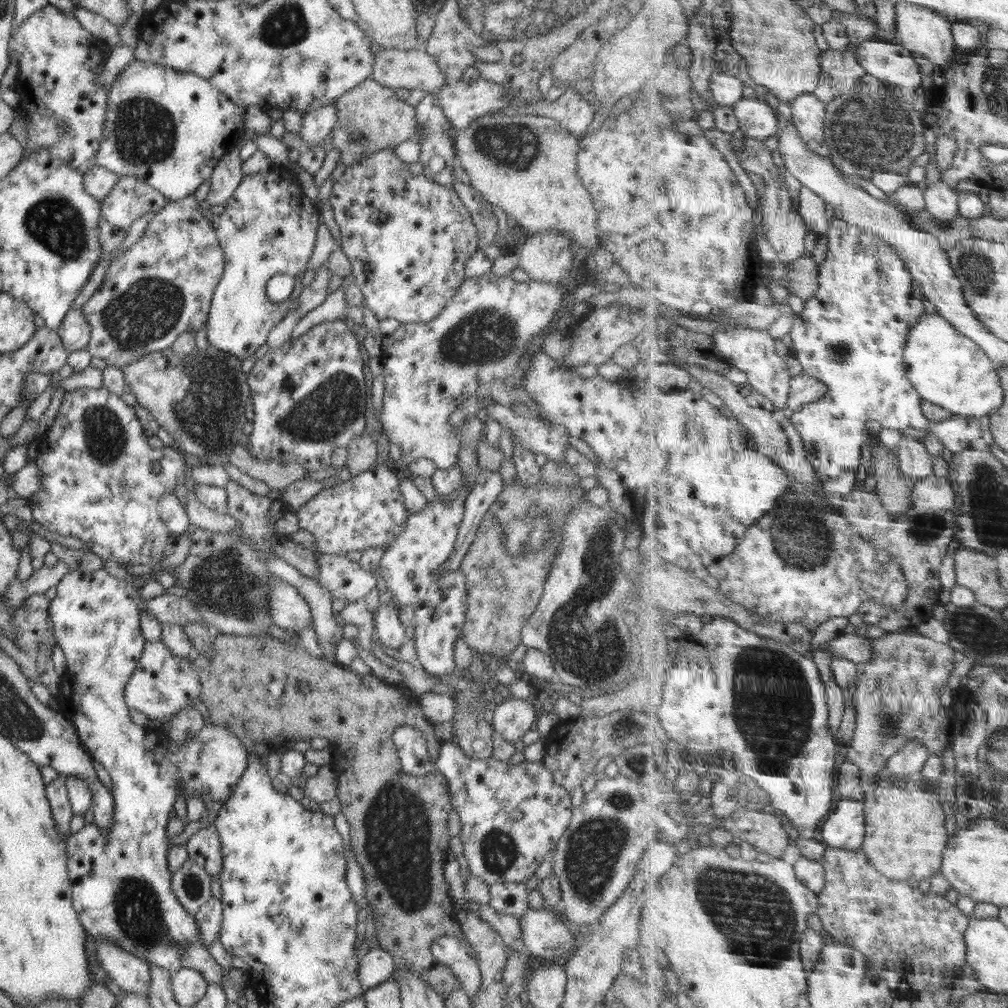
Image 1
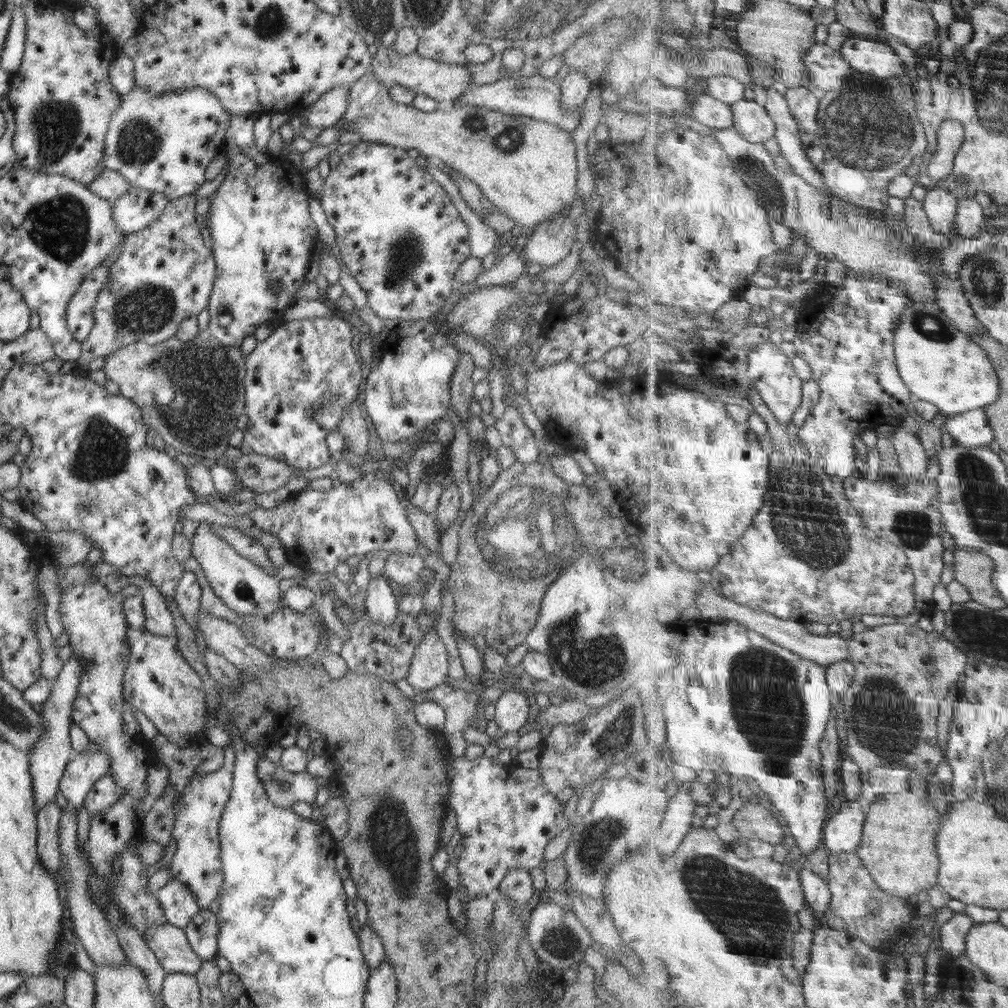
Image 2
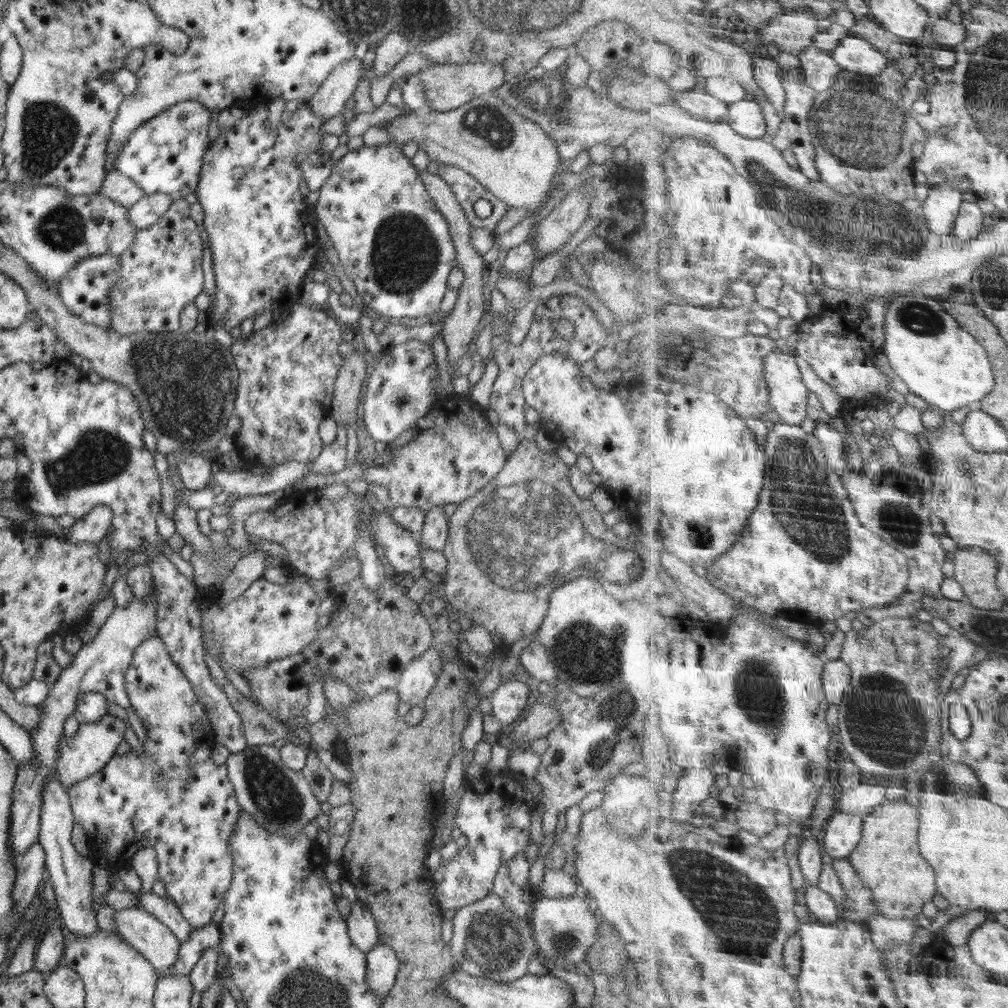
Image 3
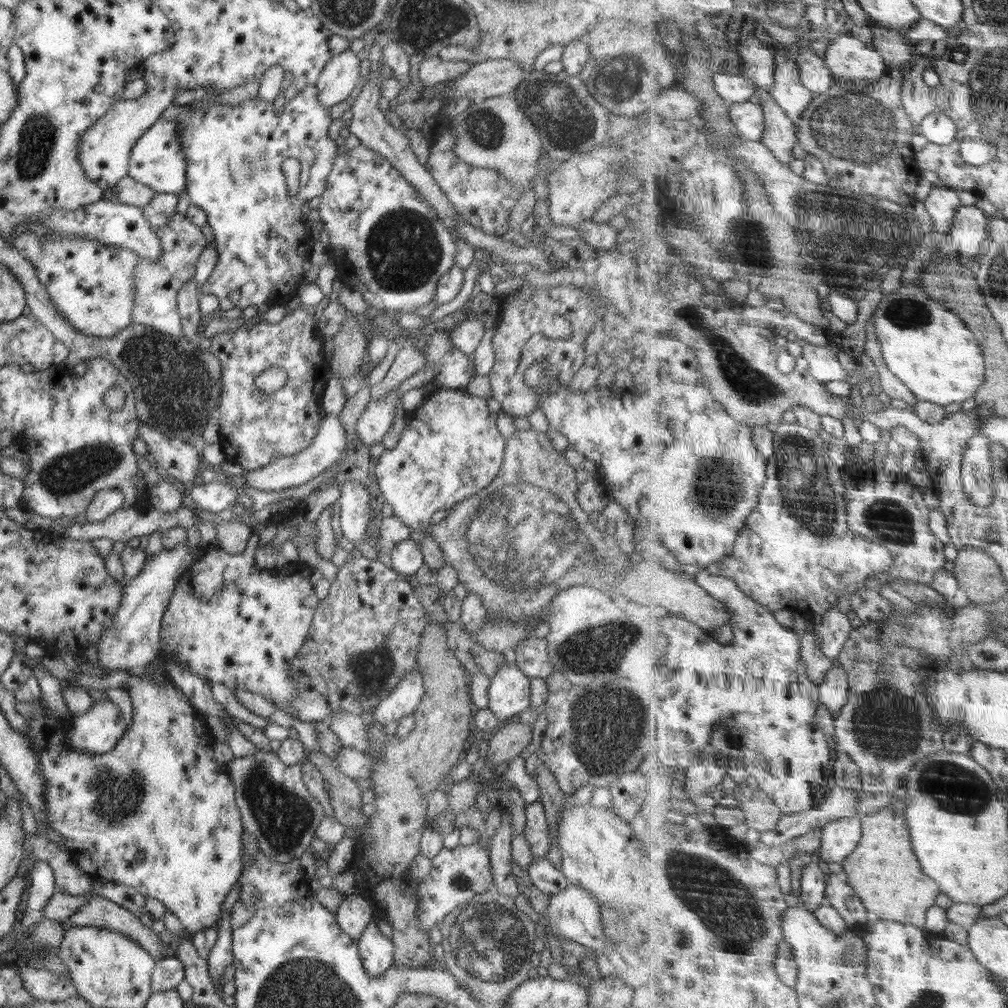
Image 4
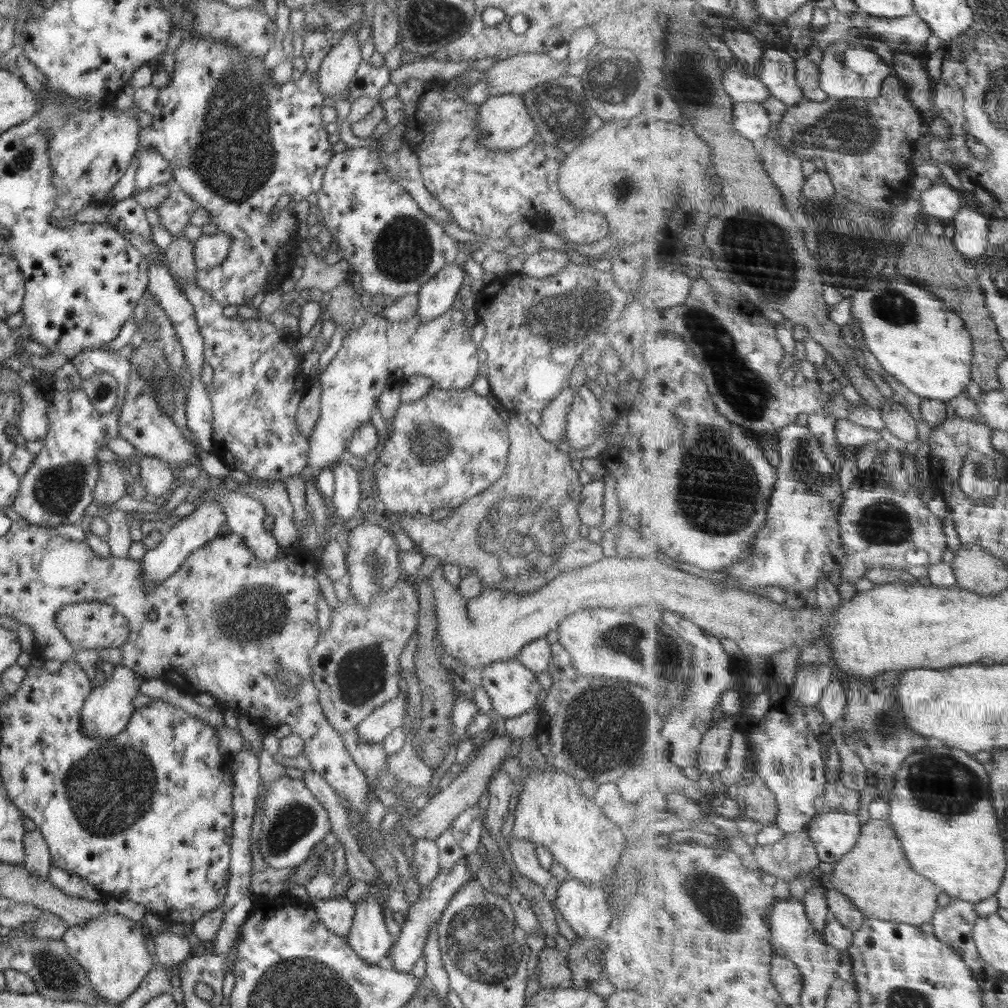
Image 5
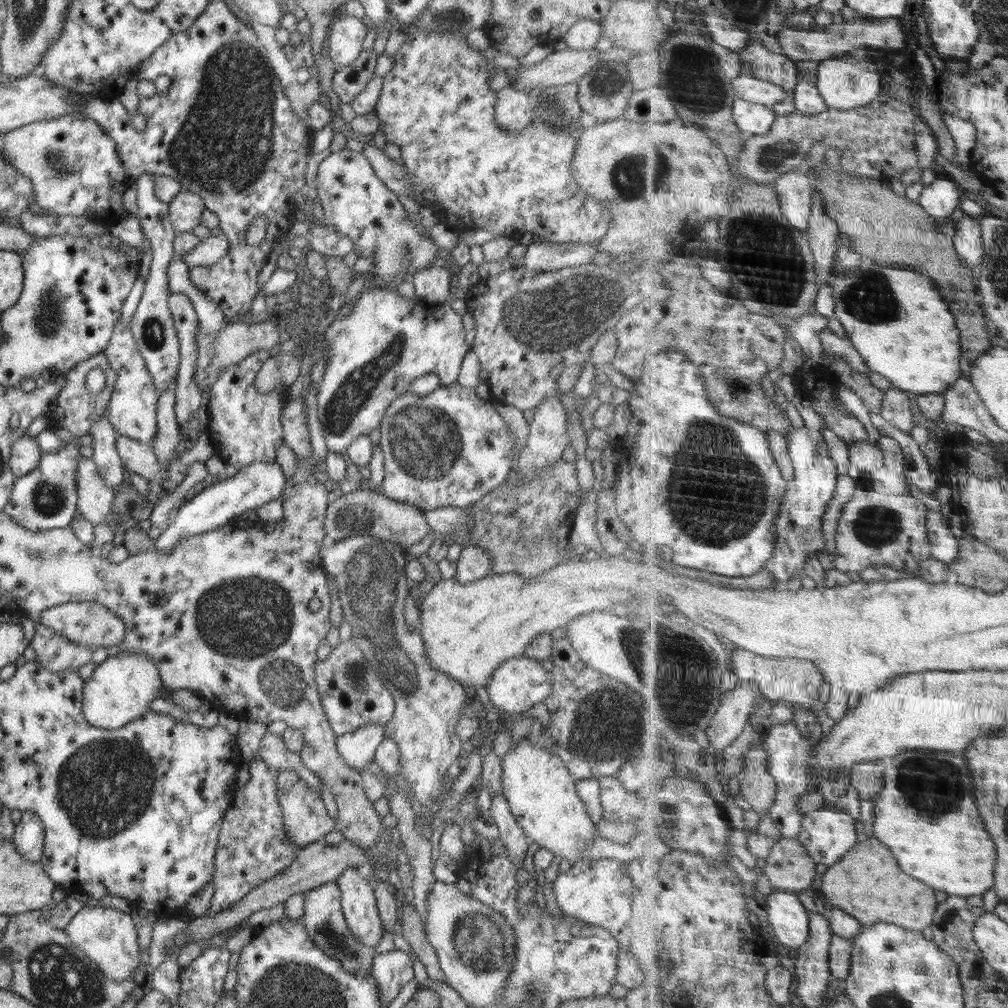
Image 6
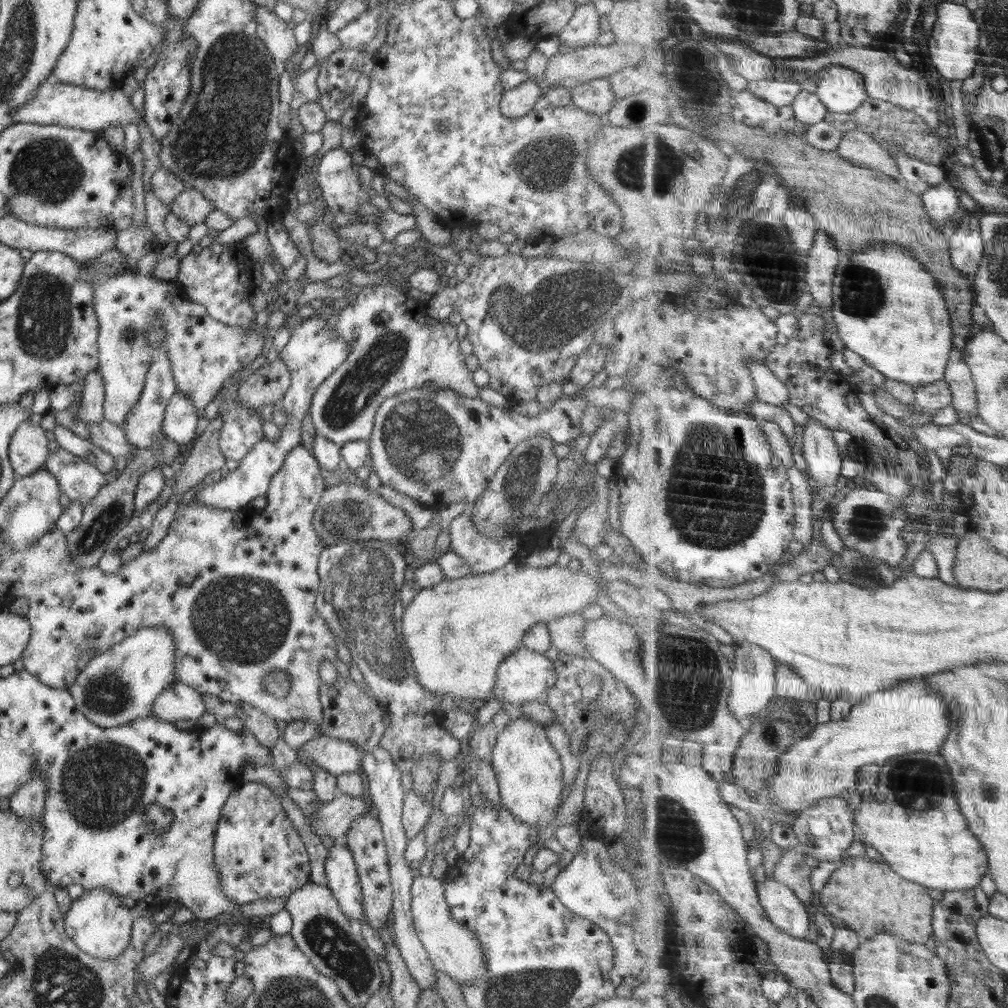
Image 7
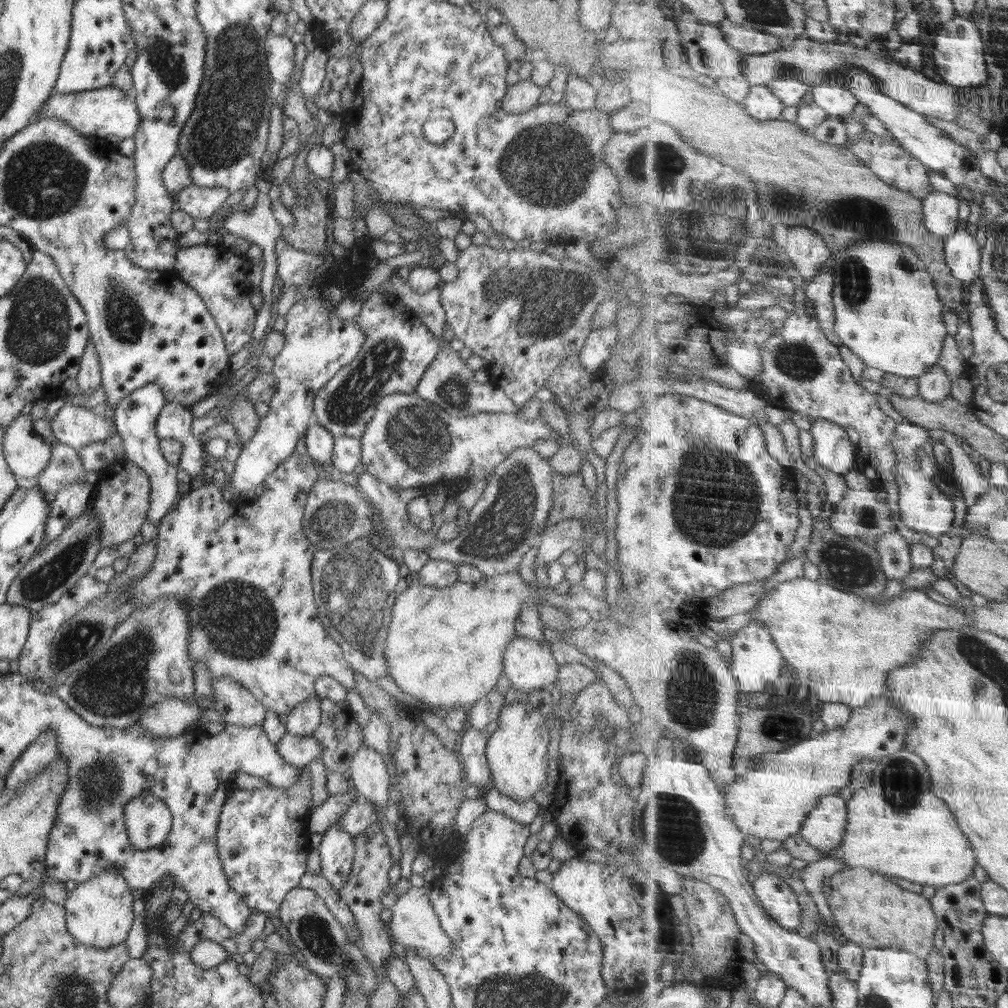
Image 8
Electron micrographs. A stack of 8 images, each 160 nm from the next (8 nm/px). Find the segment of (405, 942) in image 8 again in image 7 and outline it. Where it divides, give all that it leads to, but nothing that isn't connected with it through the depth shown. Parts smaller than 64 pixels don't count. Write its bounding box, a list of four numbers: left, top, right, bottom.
[411,876,487,987]

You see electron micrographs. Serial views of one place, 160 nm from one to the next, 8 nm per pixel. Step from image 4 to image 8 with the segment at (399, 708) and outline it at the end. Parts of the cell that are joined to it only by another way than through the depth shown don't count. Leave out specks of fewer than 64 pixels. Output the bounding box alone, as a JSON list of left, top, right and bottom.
[275,733,324,768]

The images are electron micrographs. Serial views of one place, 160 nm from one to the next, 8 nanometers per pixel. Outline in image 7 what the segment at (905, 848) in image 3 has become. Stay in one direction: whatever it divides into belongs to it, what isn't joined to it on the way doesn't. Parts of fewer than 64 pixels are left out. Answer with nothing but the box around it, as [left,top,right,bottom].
[820,856,937,944]

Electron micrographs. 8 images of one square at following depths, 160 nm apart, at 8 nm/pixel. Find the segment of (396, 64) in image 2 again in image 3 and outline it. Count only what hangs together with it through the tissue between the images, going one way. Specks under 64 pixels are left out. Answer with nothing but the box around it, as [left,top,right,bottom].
[418,63,508,112]

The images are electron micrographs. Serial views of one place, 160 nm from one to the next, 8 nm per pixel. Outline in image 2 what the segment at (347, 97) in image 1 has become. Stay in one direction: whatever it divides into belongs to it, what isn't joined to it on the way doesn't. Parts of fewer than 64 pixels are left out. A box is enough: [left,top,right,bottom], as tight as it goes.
[343,72,580,228]

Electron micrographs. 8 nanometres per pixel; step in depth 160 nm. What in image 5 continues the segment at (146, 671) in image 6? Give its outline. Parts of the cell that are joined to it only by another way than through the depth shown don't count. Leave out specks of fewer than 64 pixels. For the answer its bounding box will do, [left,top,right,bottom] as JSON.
[80,665,141,740]

